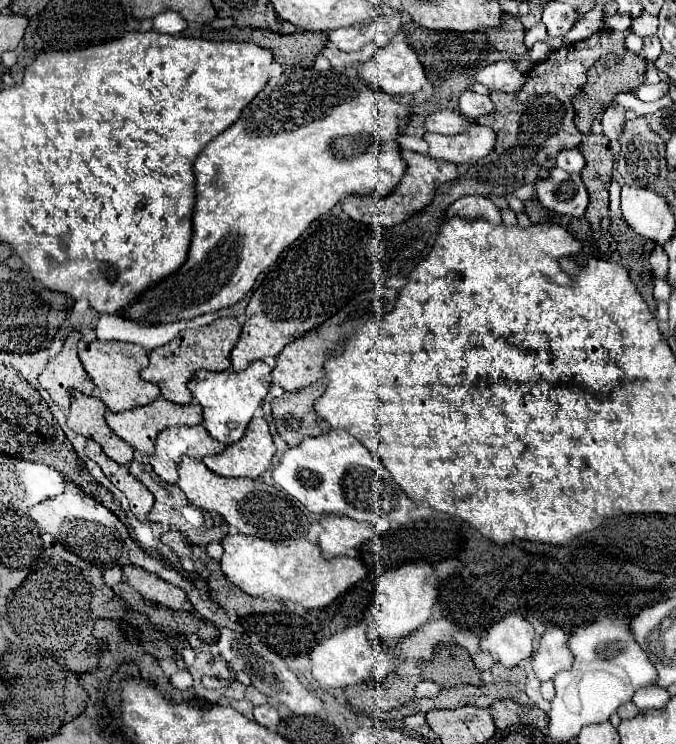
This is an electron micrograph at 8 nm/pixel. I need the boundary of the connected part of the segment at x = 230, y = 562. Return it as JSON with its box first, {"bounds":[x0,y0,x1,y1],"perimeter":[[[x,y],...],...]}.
{"bounds":[221,534,367,608],"perimeter":[[[245,534],[225,536],[221,540],[223,556],[221,570],[225,578],[249,596],[273,596],[277,600],[289,598],[293,604],[303,608],[325,608],[351,584],[365,578],[367,570],[357,558],[337,556],[325,560],[317,544],[305,538],[291,538],[281,542],[259,540]]]}

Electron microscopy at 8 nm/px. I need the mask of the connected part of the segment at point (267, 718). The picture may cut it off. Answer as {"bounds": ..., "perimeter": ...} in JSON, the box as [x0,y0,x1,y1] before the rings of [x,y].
{"bounds":[253,704,279,728],"perimeter":[[[265,704],[265,706],[257,706],[253,710],[253,716],[255,716],[255,722],[259,722],[261,726],[265,728],[271,728],[271,726],[277,726],[279,724],[279,714],[273,706]]]}

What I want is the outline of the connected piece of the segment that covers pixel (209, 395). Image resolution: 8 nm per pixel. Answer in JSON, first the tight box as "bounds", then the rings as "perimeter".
{"bounds":[187,360,271,444],"perimeter":[[[255,360],[243,372],[199,370],[187,382],[187,388],[193,394],[193,400],[203,408],[203,426],[207,428],[207,432],[223,444],[233,444],[243,436],[253,412],[261,406],[261,400],[267,396],[269,384],[271,384],[271,366],[267,366],[261,360]]]}

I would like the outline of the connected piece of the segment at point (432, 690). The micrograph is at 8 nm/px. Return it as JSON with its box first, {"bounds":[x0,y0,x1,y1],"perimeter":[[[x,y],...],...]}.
{"bounds":[415,680,439,698],"perimeter":[[[423,680],[415,686],[415,694],[417,696],[425,696],[425,698],[433,698],[439,694],[439,686],[435,682],[429,682],[429,680]]]}

